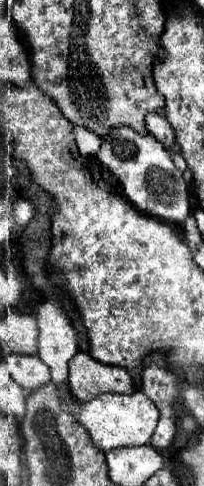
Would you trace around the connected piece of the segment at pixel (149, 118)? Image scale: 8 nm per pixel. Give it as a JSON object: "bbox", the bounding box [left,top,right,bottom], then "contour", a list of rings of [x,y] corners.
{"bbox":[145,112,175,148],"contour":[[[159,112],[147,114],[147,116],[145,116],[145,126],[147,126],[147,130],[149,130],[155,138],[159,138],[159,142],[161,142],[165,148],[169,148],[169,146],[175,142],[175,132],[171,130],[171,124],[165,120],[163,114],[159,114]]]}

